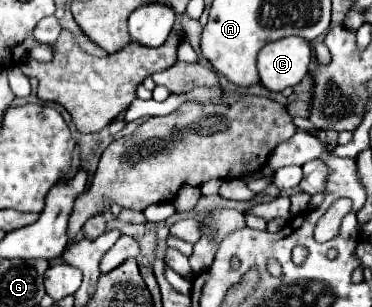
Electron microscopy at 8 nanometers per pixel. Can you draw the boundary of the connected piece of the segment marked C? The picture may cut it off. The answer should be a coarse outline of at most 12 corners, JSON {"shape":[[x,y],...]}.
{"shape":[[301,37],[267,43],[257,57],[269,91],[307,75],[311,47]]}

